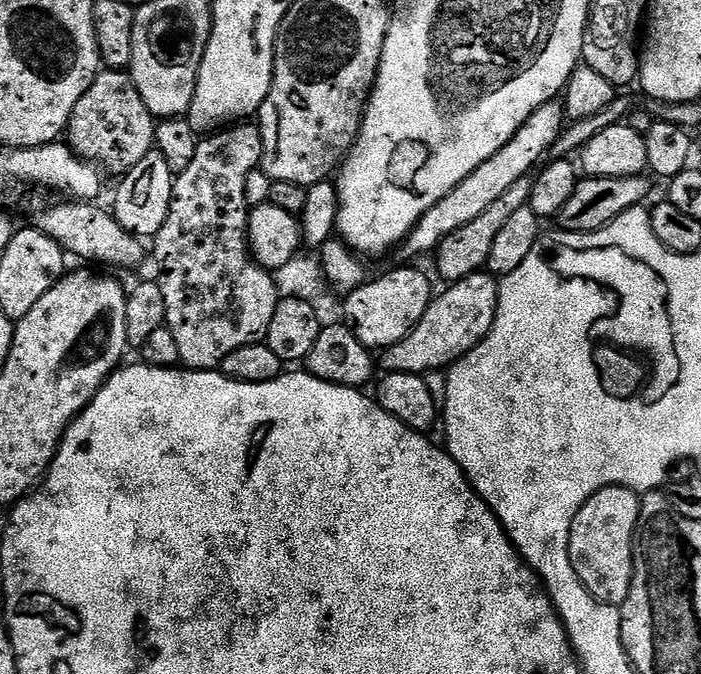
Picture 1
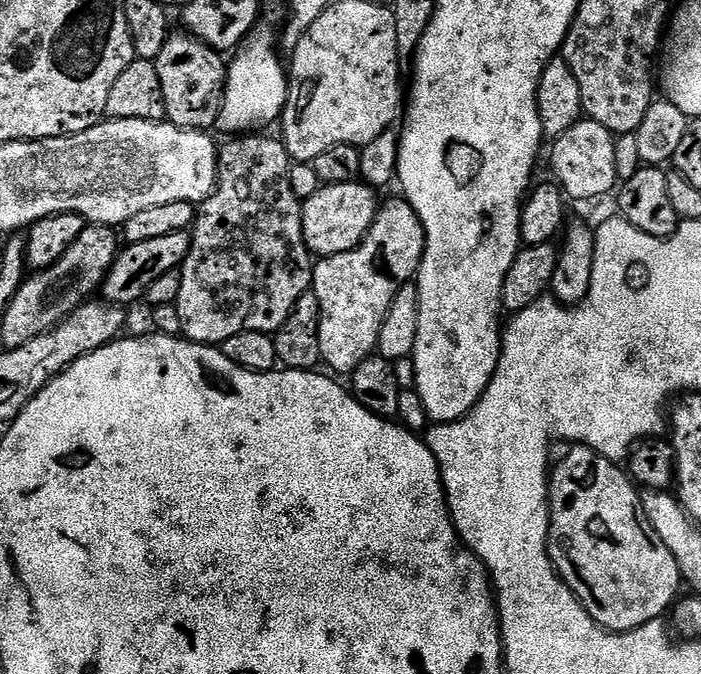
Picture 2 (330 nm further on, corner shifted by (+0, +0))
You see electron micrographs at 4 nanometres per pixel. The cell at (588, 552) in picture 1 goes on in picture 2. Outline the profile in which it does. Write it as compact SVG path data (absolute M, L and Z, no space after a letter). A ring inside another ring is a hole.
M572 446L567 450L569 452L557 464L555 461L548 482L548 557L552 559L556 573L563 578L566 586L570 586L573 594L580 599L582 606L590 614L590 618L594 618L594 622L610 629L611 632L629 632L638 626L646 626L646 622L661 619L675 605L681 595L682 577L678 570L678 562L674 562L674 554L670 554L670 550L666 550L666 542L662 542L662 538L658 538L654 526L650 526L650 518L646 518L646 510L642 510L641 489L637 487L632 477L617 461L608 460L594 449L583 446Z

